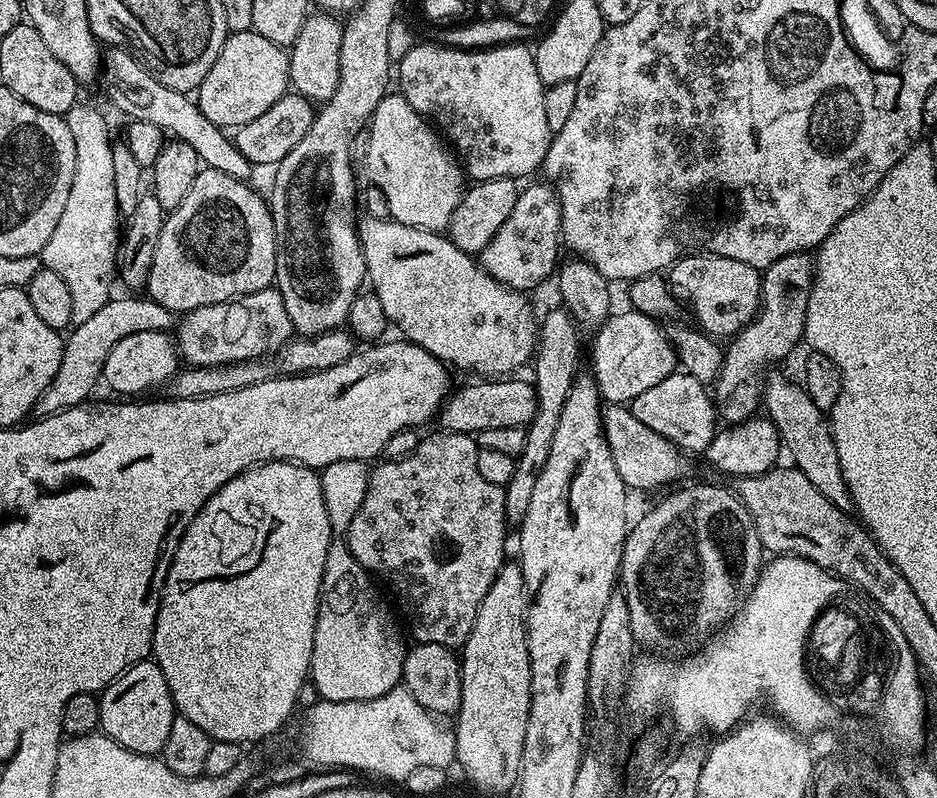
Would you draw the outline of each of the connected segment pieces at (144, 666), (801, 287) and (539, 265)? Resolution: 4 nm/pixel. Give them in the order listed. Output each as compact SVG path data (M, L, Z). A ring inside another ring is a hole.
M155 659L139 660L137 664L127 668L115 682L99 693L98 699L100 701L99 731L103 735L118 742L118 746L137 752L139 756L156 756L163 753L166 737L170 734L170 726L178 713L176 704L172 701L170 686L166 682L166 674L156 665Z
M795 252L786 258L778 258L769 268L763 269L760 277L760 308L756 316L741 332L731 337L730 343L724 348L724 361L720 374L714 381L714 403L721 421L729 425L740 424L757 415L762 404L762 385L770 366L776 366L779 360L784 360L799 345L804 338L804 323L806 322L806 306L810 302L814 264L808 252Z
M546 182L539 183L532 184L525 190L523 187L517 193L514 210L510 212L498 233L494 234L494 238L478 254L480 266L491 277L516 291L530 292L530 289L538 287L548 278L550 280L560 260L560 257L558 258L558 250L561 251L562 248L560 200L554 187Z

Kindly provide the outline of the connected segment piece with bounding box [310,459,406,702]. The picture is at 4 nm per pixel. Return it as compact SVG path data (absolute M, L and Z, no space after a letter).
M339 459L320 472L323 502L326 505L327 517L330 518L332 540L326 554L326 566L323 567L320 605L316 611L310 683L316 688L319 699L330 702L354 702L378 698L391 688L397 687L404 675L406 651L404 636L400 633L387 602L376 593L376 588L372 585L373 577L353 558L346 539L350 522L354 520L355 514L365 501L369 475L369 465L358 459Z

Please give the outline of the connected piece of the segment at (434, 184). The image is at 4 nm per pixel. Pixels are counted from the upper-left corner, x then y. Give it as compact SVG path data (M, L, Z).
M389 94L378 102L366 136L367 132L364 164L372 179L369 181L386 194L391 219L406 226L443 233L466 191L466 173L441 133L399 94Z

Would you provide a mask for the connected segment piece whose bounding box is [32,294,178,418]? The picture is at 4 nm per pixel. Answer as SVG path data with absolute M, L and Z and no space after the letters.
M124 295L128 296L111 297L106 306L102 306L93 317L71 329L73 332L65 339L62 362L59 363L58 371L54 374L54 382L43 391L33 408L35 417L52 416L64 409L85 403L103 377L105 360L110 350L122 338L134 333L168 332L176 326L177 313L166 310L160 303L155 303L145 295Z

